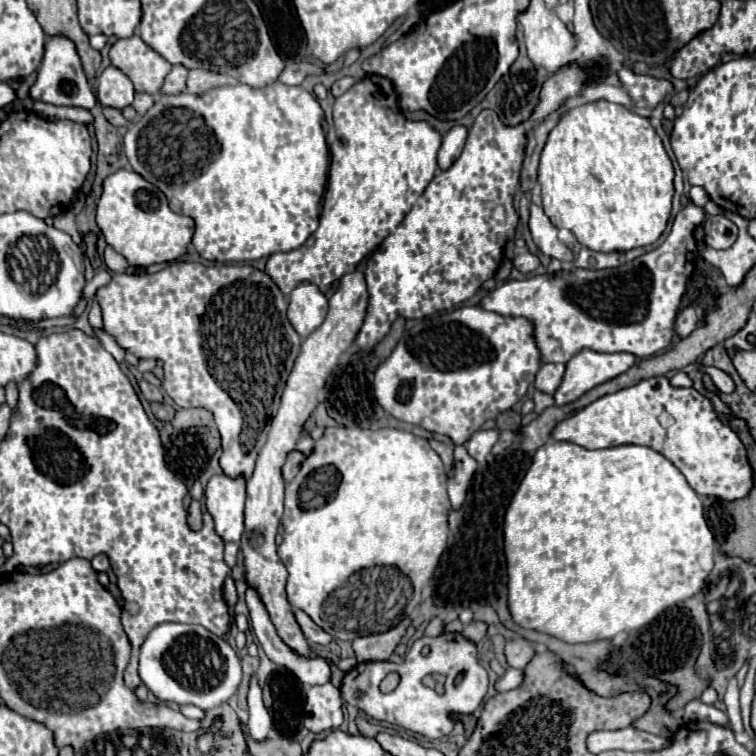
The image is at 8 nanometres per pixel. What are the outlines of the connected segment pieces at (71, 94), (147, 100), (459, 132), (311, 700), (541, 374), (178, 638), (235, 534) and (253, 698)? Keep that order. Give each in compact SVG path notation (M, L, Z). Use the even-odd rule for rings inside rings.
M49 36L47 44L45 44L45 54L43 54L43 64L39 68L37 74L37 82L31 86L29 90L33 100L41 100L47 104L55 104L55 106L79 106L79 108L87 108L91 110L99 100L93 92L93 88L89 86L79 56L75 52L75 46L71 40L63 38L63 36Z
M135 94L135 102L131 104L139 116L143 116L151 106L153 106L153 96L151 94Z
M455 126L443 136L443 142L441 142L441 148L437 154L437 164L443 172L459 158L461 150L465 146L465 140L467 140L467 128L465 126Z
M329 682L323 686L307 688L307 704L303 726L311 732L335 730L343 722L341 692Z
M543 364L541 370L537 372L535 388L545 394L553 394L561 384L563 374L565 374L565 364Z
M165 622L155 626L141 646L139 676L161 702L195 704L207 710L227 702L237 692L243 672L235 650L223 638L203 626Z
M225 474L213 476L205 488L205 506L215 522L215 532L225 542L239 542L243 534L245 480Z
M257 676L251 678L247 702L249 702L249 722L247 722L249 732L255 740L265 740L271 730L271 716L269 716L267 708L263 706L262 689Z

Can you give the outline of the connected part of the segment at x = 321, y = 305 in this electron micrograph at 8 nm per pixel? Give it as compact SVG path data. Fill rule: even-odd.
M303 282L289 294L287 318L301 338L307 338L327 316L327 298L317 286Z

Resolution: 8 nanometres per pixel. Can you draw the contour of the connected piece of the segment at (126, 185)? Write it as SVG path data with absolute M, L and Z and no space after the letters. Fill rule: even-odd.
M119 170L105 178L103 194L97 204L97 226L109 246L113 246L131 266L147 268L159 262L171 262L187 254L195 220L175 214L169 208L165 194L133 170Z

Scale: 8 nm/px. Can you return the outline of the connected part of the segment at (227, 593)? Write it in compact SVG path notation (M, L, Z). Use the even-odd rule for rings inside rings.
M229 576L227 580L225 580L225 584L223 584L223 596L225 596L225 600L227 600L227 604L231 606L231 608L235 608L235 604L237 604L237 588L235 588L235 582L233 582L233 578Z

